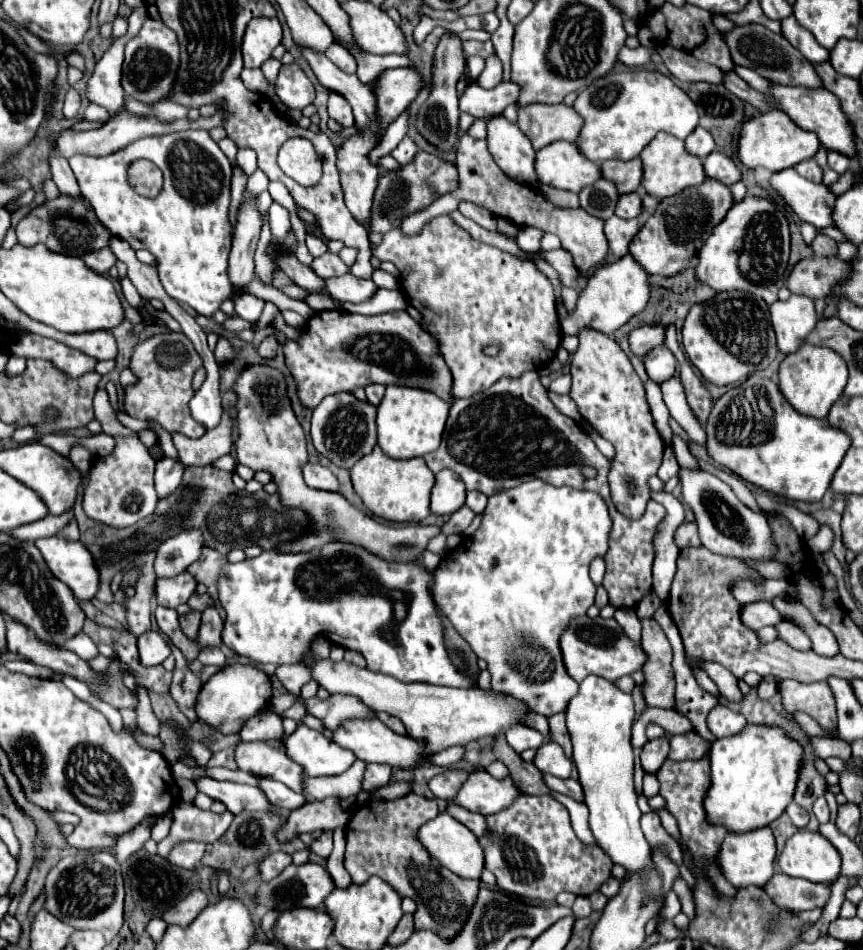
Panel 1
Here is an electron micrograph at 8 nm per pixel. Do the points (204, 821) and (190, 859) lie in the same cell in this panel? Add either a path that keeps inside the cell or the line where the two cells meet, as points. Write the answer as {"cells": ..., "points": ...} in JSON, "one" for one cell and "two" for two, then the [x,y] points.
{"cells":"two","points":[[166,858],[174,844],[178,842],[198,841],[207,844]]}

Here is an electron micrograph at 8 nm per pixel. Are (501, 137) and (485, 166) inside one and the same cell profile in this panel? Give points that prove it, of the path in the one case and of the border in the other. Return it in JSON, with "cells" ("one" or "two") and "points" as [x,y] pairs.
{"cells":"two","points":[[486,139],[490,154],[492,154],[496,164],[506,173],[508,178],[518,181],[520,184],[536,188]]}

